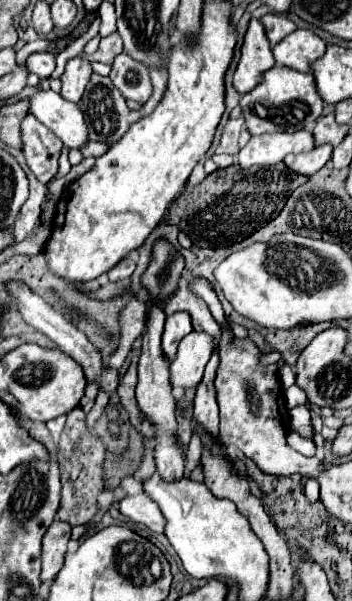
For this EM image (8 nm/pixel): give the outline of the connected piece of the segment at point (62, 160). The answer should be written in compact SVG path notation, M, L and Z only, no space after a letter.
M66 147L62 148L61 151L61 155L59 158L59 169L57 174L51 179L51 181L64 177L67 173L69 173L70 169L71 169L71 164L69 163L68 160L68 153L69 153L69 149L67 149Z

